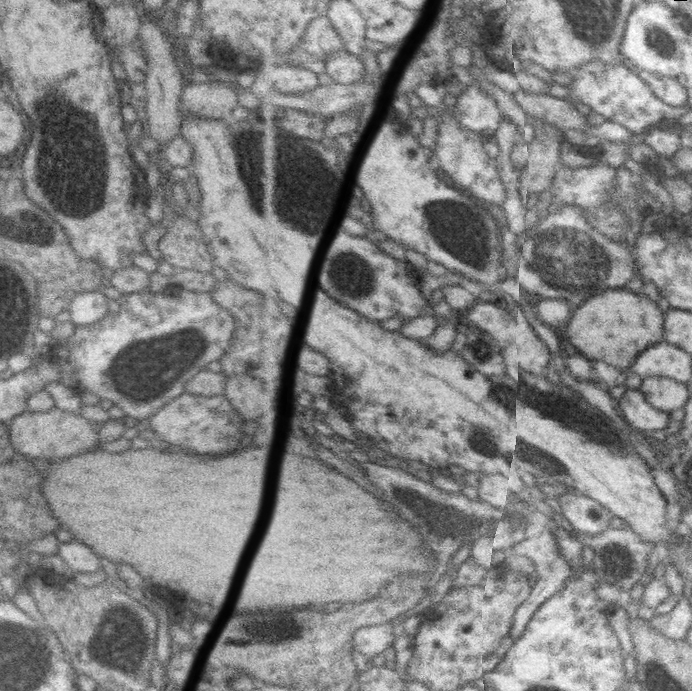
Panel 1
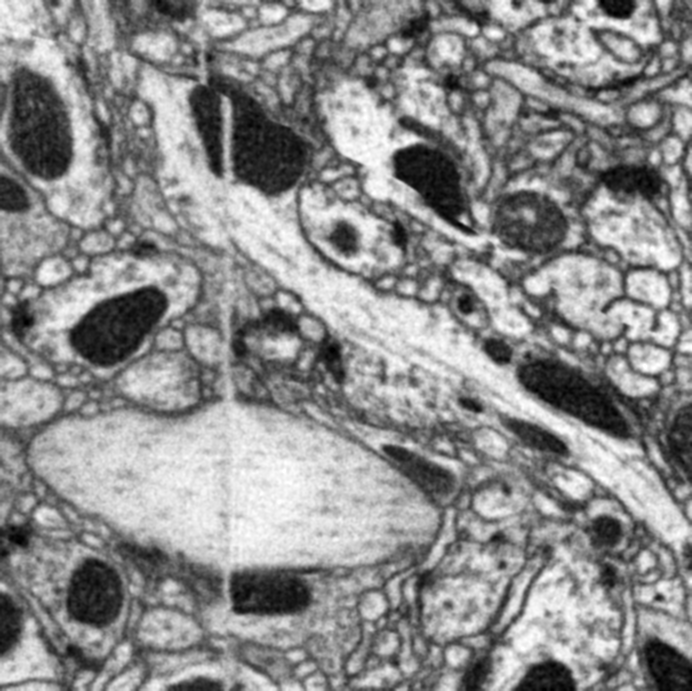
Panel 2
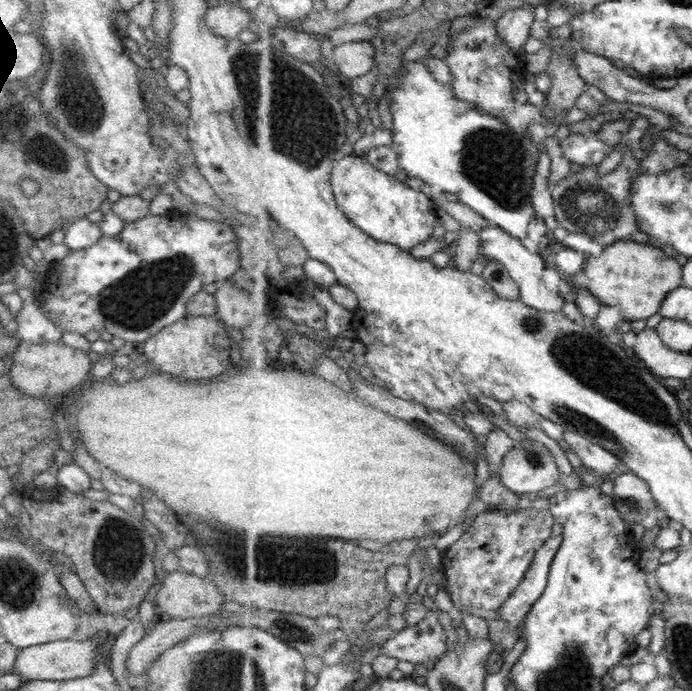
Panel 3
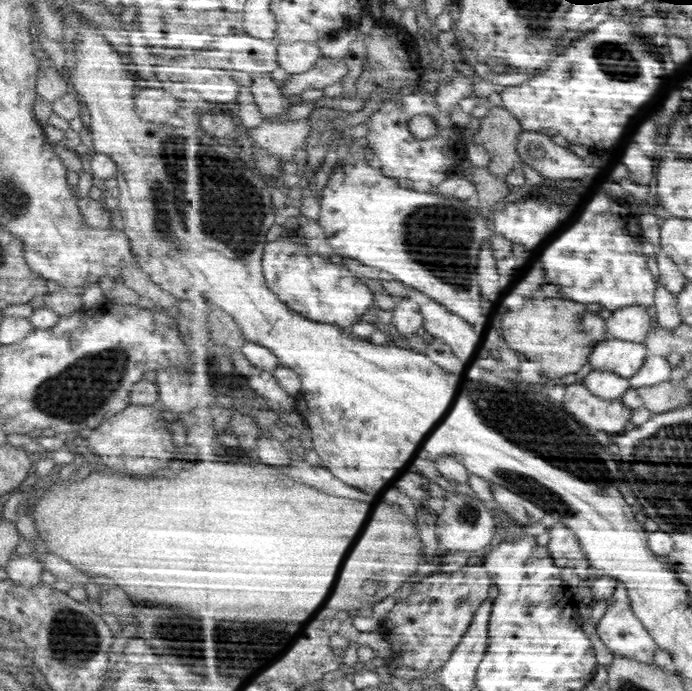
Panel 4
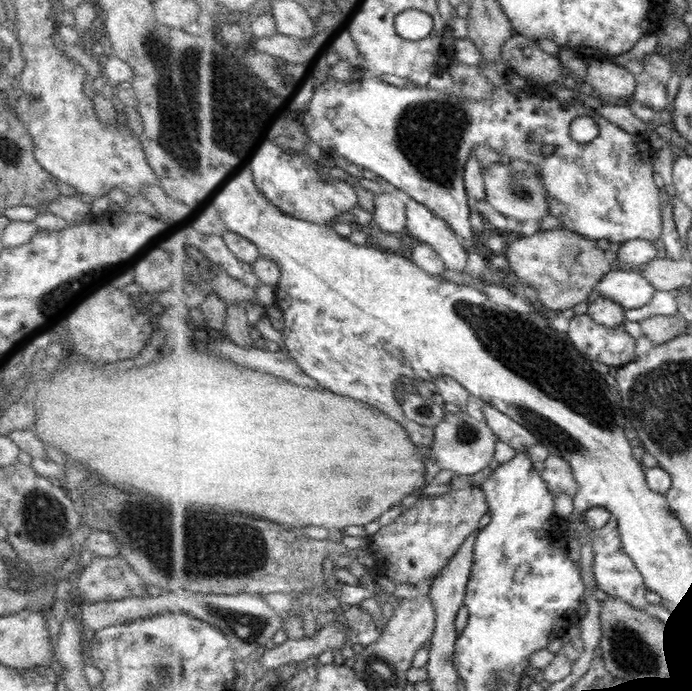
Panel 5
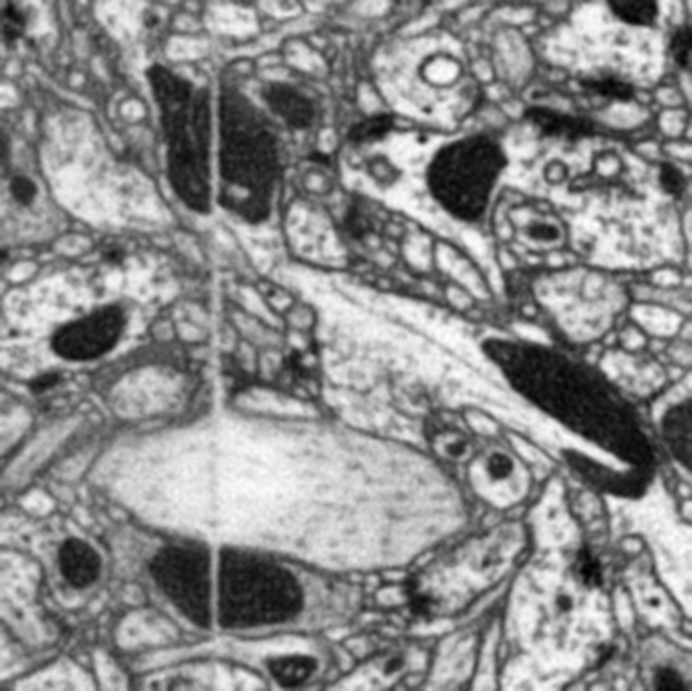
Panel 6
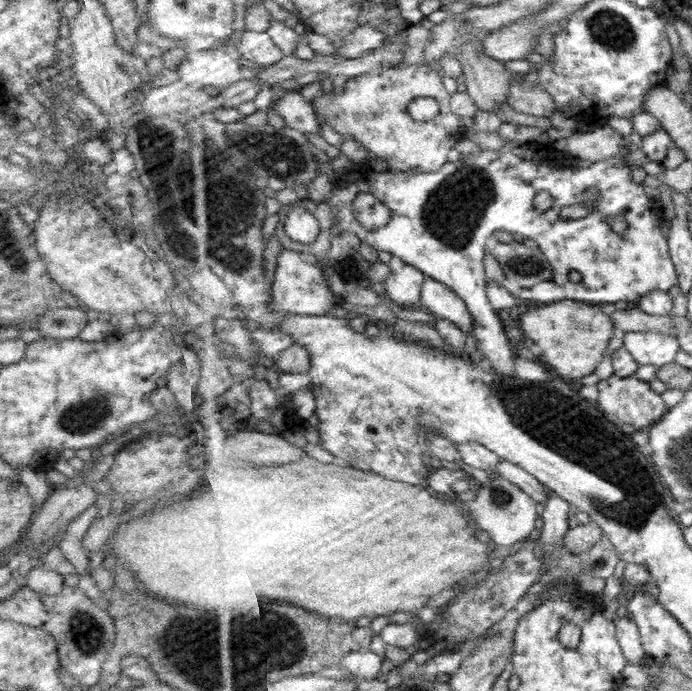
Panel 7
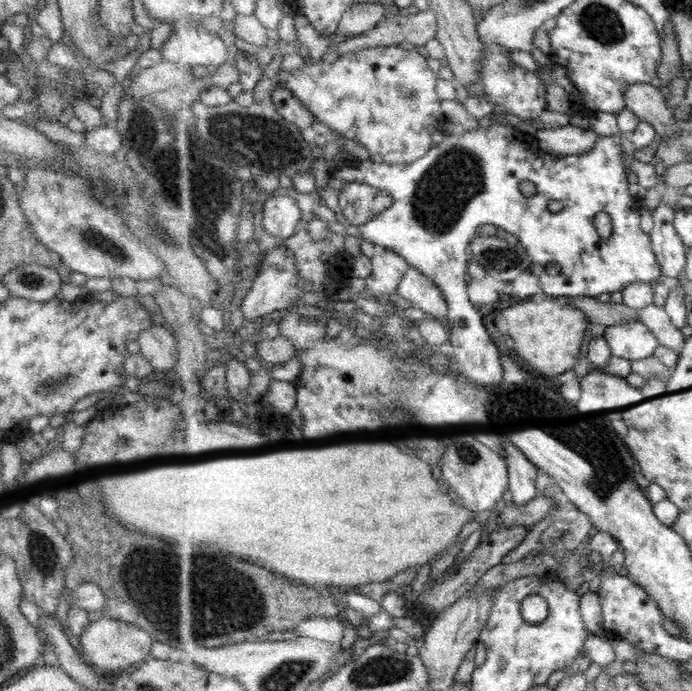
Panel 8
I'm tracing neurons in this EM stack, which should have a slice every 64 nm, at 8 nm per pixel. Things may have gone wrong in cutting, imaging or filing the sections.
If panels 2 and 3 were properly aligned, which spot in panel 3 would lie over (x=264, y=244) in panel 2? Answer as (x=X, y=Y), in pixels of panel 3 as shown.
(x=298, y=212)

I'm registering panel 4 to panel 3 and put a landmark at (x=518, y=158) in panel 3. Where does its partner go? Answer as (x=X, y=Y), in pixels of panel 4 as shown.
(x=457, y=235)

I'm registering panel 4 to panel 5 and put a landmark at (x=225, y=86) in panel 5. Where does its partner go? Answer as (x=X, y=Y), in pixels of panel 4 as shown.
(x=212, y=175)

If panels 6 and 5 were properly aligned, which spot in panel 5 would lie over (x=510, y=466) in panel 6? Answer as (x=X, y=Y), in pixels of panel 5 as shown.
(x=478, y=431)

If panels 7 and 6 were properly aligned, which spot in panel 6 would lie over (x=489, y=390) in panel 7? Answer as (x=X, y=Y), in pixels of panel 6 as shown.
(x=494, y=354)

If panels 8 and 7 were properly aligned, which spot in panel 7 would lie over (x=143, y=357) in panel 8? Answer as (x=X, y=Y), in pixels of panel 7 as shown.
(x=169, y=390)

